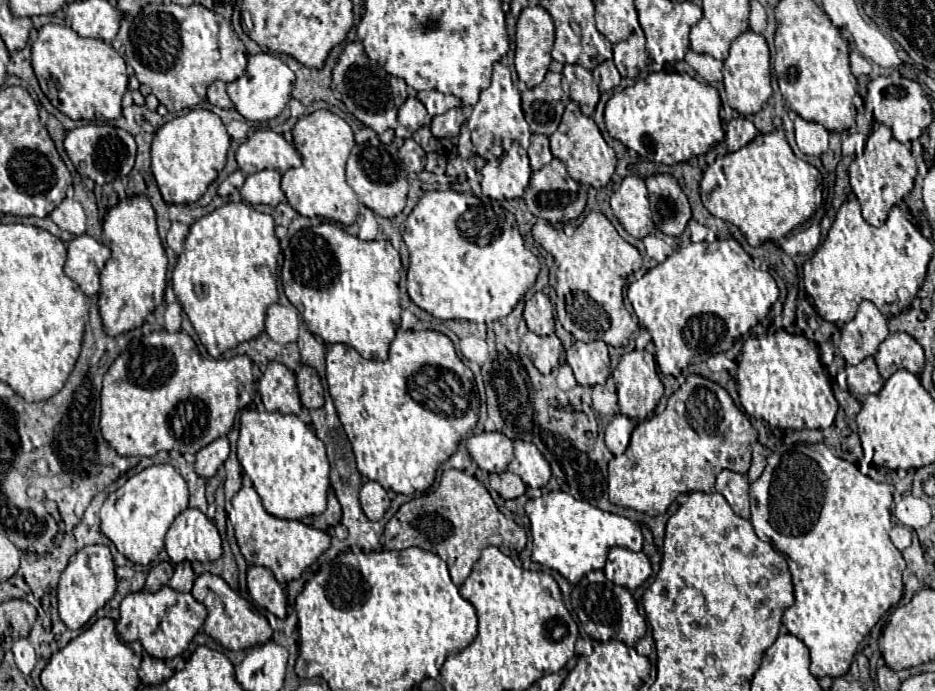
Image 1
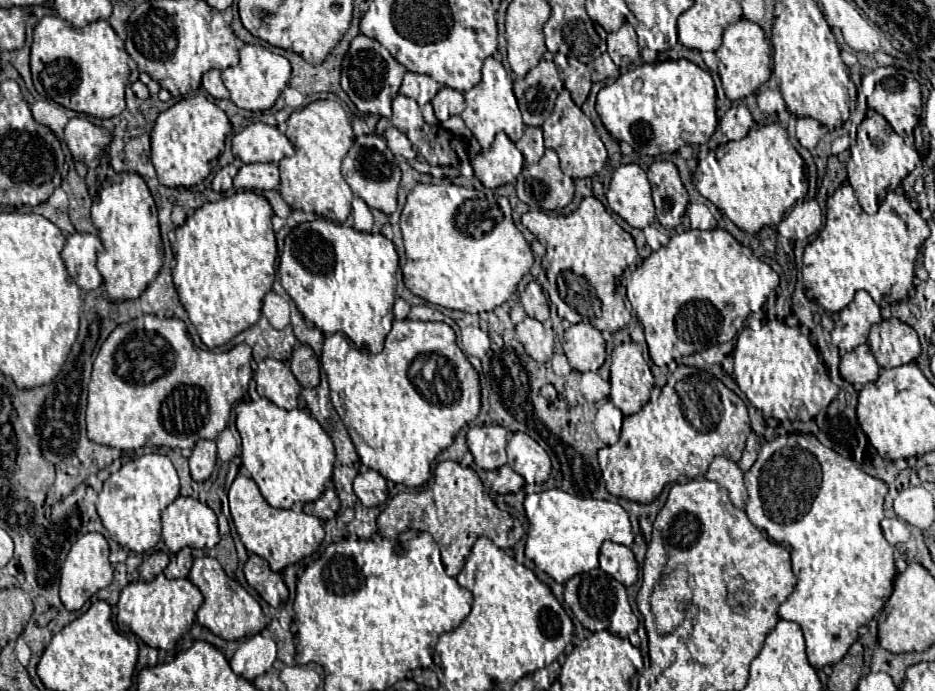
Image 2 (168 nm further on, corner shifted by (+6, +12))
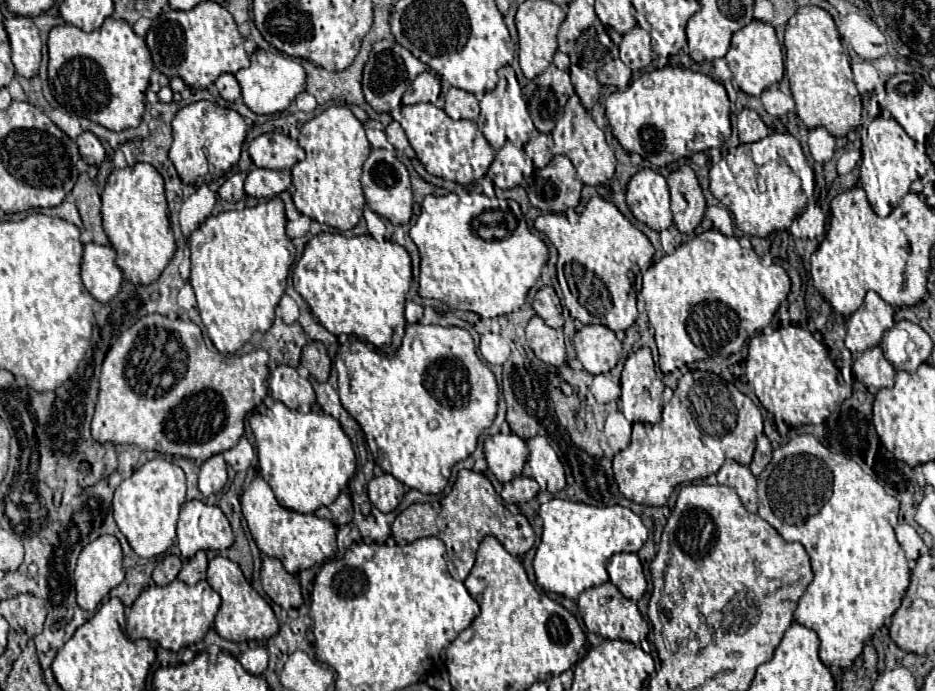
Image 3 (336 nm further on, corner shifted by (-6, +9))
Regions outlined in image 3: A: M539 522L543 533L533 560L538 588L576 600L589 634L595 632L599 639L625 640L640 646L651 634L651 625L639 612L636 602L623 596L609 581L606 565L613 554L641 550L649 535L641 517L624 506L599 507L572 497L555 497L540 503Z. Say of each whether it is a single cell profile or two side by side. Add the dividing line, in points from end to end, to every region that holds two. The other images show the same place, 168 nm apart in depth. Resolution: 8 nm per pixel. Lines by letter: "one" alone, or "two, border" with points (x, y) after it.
A: two, border (608, 581), (593, 587), (587, 587), (576, 599)

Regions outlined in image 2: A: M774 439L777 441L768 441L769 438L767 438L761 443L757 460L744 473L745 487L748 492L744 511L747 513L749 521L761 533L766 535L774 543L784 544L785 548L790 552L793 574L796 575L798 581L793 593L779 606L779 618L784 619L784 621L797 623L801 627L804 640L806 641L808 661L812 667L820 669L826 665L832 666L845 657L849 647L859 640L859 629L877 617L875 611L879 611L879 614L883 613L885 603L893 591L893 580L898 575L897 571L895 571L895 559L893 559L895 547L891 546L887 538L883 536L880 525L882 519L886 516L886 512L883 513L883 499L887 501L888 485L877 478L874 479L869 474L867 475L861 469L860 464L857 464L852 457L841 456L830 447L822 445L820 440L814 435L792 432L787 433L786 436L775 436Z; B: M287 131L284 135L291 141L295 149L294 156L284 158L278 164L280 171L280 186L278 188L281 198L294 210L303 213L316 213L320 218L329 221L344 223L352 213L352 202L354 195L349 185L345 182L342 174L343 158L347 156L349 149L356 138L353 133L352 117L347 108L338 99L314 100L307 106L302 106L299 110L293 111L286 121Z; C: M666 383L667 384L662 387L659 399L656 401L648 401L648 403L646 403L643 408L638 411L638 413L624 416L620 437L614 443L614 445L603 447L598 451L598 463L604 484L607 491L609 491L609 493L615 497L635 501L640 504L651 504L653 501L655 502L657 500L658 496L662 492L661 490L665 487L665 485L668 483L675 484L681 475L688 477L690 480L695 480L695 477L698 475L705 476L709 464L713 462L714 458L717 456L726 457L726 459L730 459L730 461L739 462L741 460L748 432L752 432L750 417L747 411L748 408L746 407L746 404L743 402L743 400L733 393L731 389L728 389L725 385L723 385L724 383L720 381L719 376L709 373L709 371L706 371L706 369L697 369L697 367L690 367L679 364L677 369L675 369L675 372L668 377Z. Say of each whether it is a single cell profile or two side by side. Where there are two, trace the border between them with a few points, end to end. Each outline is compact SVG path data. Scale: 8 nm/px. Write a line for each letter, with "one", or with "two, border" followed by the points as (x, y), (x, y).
A: one
B: one
C: one

